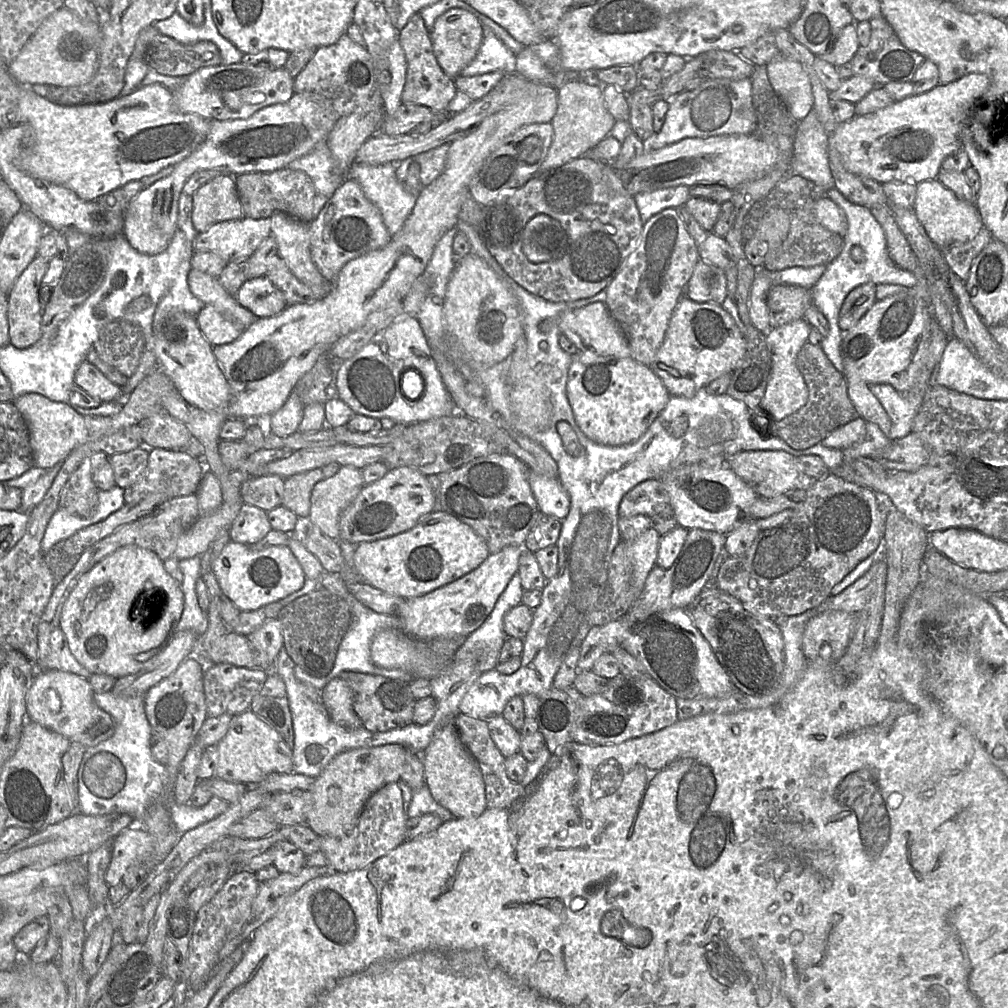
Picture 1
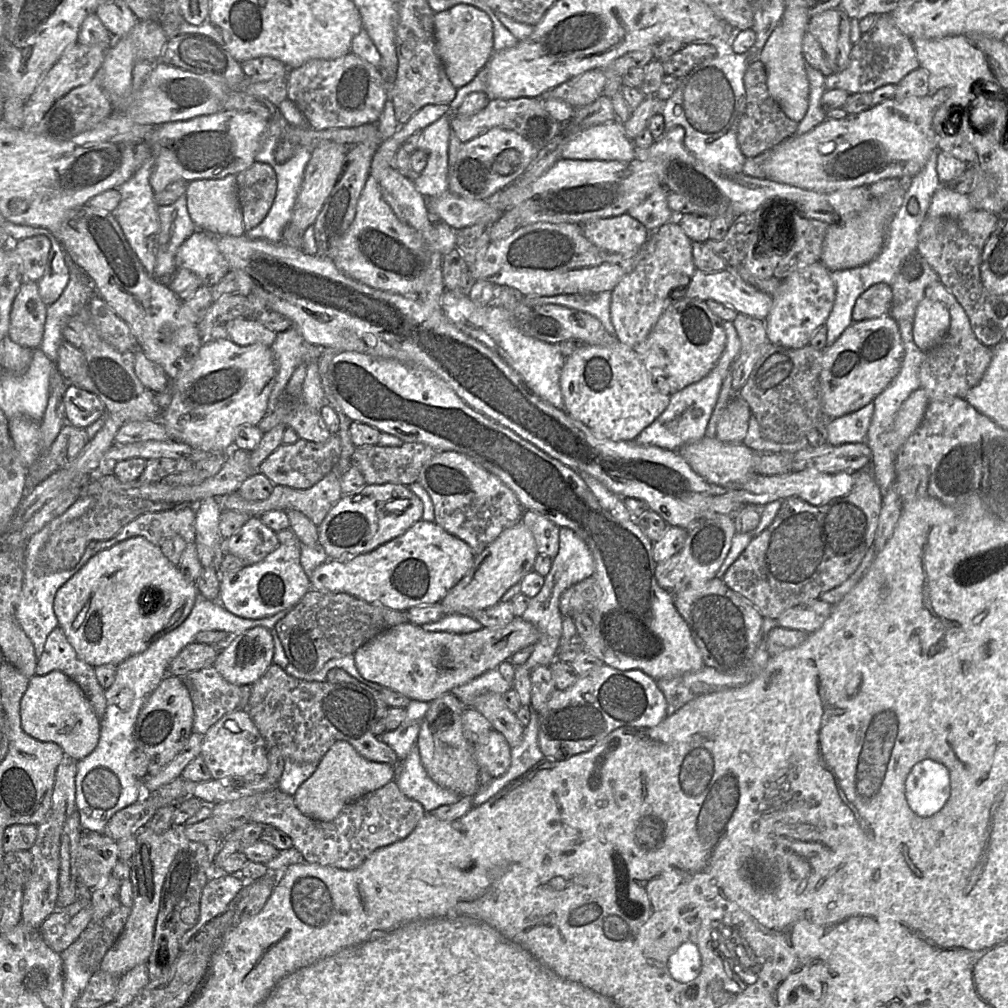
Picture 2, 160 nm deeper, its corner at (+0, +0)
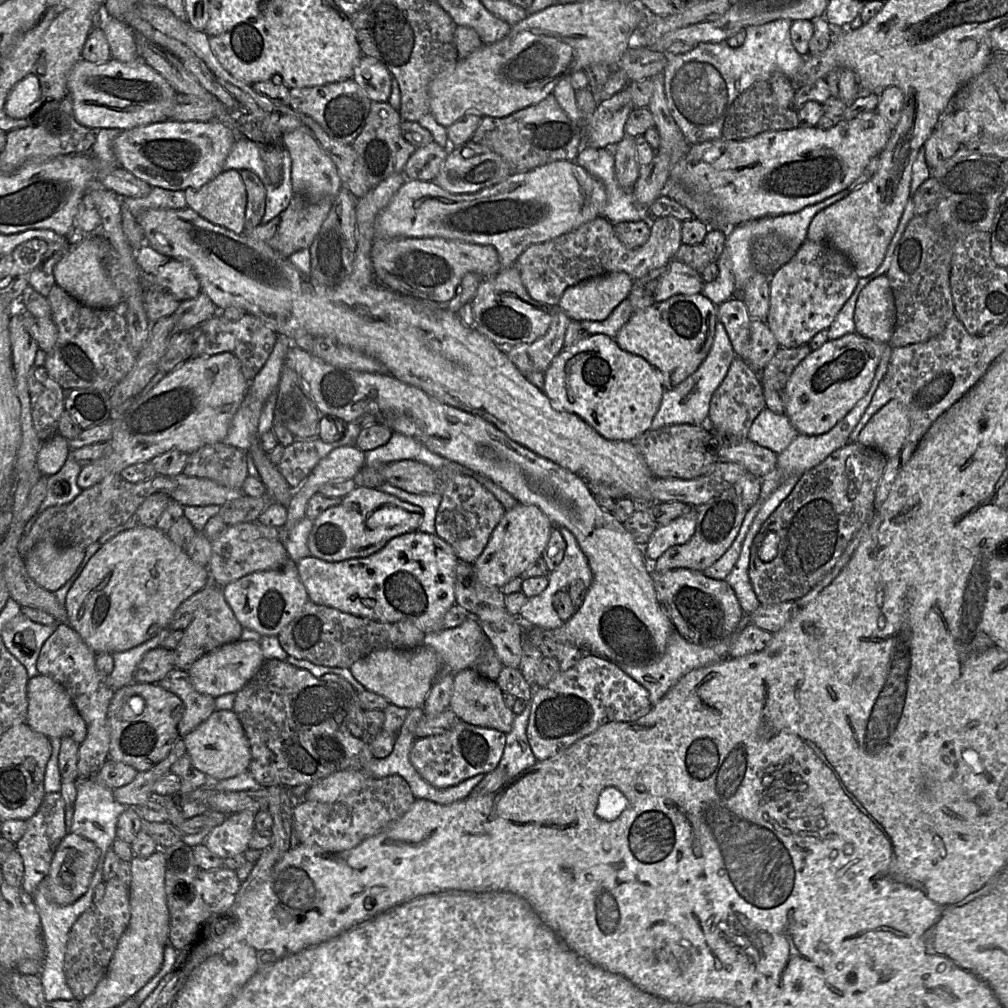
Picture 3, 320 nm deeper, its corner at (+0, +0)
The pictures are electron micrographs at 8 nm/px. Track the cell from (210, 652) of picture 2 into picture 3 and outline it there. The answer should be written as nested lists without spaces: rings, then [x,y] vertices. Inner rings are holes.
[[[155,648],[143,656],[134,673],[134,682],[159,683],[174,668],[173,650]]]

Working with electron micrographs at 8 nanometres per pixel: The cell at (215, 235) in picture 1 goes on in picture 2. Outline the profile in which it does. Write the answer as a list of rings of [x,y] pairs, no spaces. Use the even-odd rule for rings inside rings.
[[[196,230],[178,248],[175,265],[177,270],[188,269],[196,274],[203,286],[213,286],[230,272],[214,235],[202,230]]]

